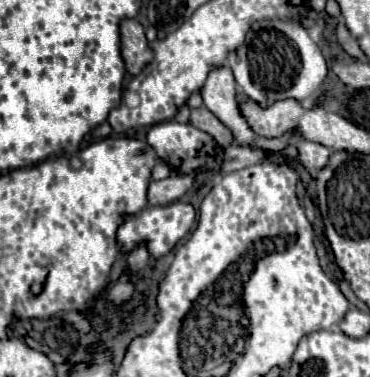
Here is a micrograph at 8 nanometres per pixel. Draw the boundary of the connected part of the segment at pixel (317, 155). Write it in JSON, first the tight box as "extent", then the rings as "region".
{"extent":[298,139,330,171],"region":[[[302,139],[298,143],[298,155],[300,155],[300,163],[310,171],[318,171],[322,169],[326,163],[328,163],[328,157],[330,157],[330,149],[320,145],[320,143],[314,143],[314,141],[306,141]]]}

